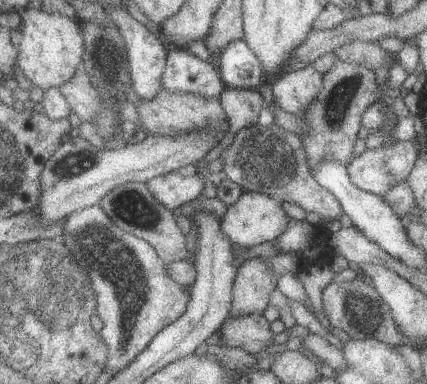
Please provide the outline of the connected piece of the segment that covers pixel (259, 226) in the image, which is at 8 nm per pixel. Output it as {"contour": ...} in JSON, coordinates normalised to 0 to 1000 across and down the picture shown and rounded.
{"contour":[[[564,503],[553,526],[529,536],[532,547],[513,573],[518,609],[536,625],[539,638],[550,633],[557,643],[574,648],[637,630],[672,594],[674,565],[663,552],[656,529],[653,521],[644,521],[616,503]]]}

